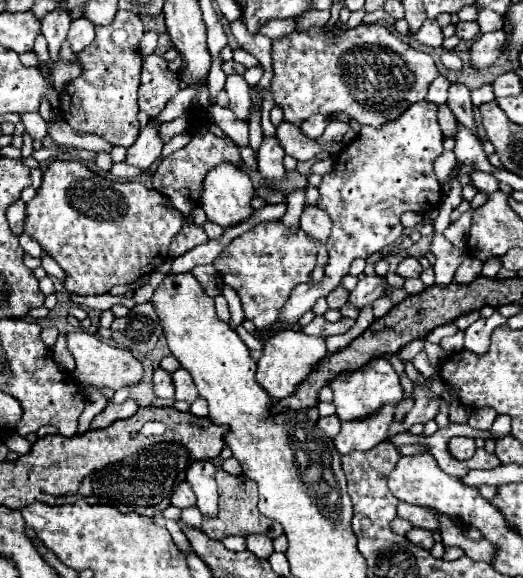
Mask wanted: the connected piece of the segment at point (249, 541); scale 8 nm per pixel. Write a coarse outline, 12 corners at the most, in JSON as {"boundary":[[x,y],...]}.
{"boundary":[[248,534],[246,548],[258,558],[270,558],[272,538]]}

